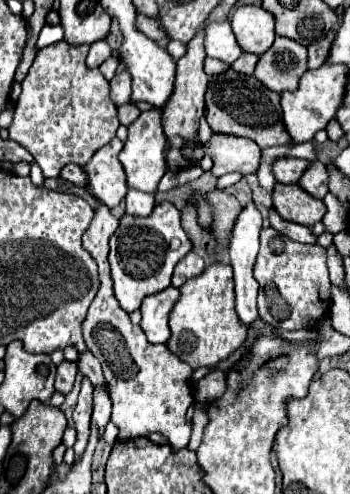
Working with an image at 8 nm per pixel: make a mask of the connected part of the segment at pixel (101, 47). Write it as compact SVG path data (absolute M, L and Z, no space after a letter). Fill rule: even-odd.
M102 39L102 41L96 41L96 43L90 45L90 53L88 53L86 65L88 65L88 67L98 67L98 65L104 63L110 55L112 55L110 45L108 45L104 39Z

